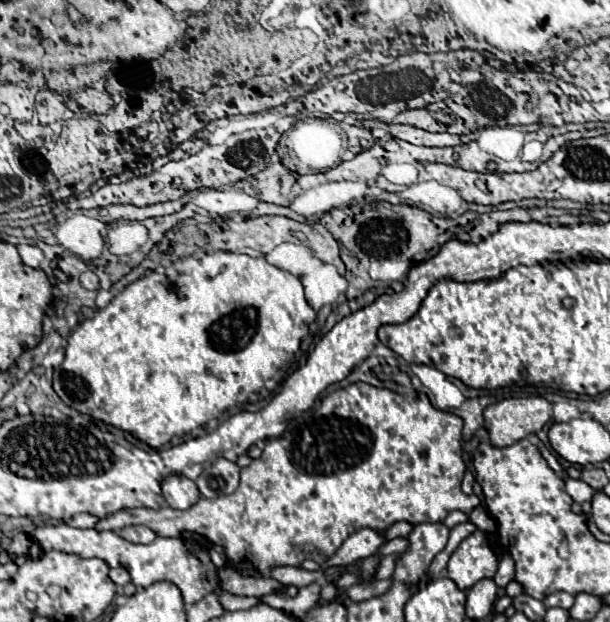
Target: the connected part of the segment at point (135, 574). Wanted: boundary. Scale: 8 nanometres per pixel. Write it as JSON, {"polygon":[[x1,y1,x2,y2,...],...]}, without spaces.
{"polygon":[[58,524,58,526,40,526,32,534,34,542,42,550,58,550,66,554,76,554,80,558,100,558,104,560,110,568,116,568,118,564,124,566,126,570,130,568,132,582,140,588,148,588,154,582,166,580,172,582,180,588,182,600,186,606,198,602,210,592,218,590,218,570,210,562,208,552,202,552,200,558,190,554,186,548,186,542,182,538,156,538,154,542,142,546,142,544,132,544,124,538,120,538,116,532,100,532,100,530,80,530,72,528,68,524]]}

